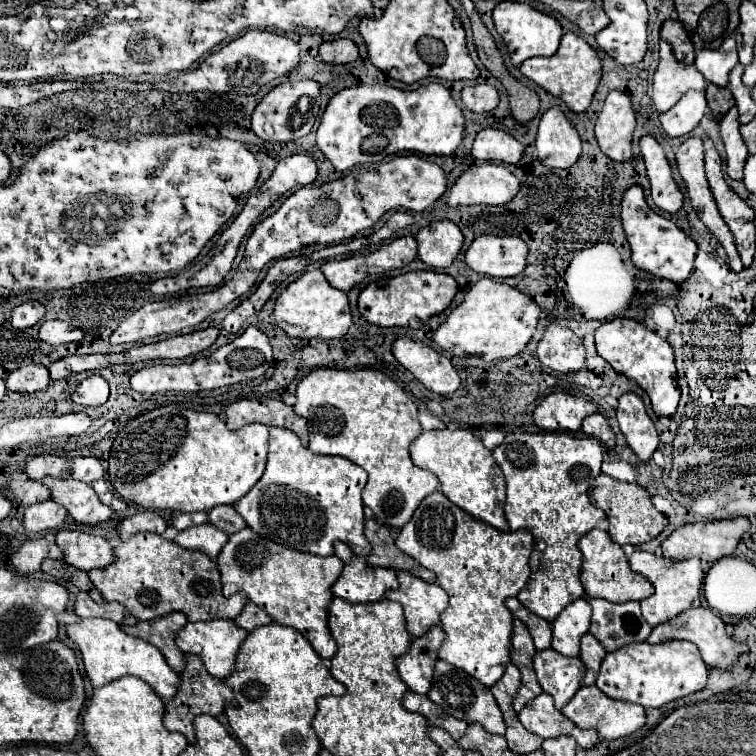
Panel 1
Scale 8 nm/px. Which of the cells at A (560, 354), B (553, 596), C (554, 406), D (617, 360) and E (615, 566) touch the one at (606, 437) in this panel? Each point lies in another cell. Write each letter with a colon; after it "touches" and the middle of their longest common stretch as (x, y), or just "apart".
A: apart
B: touches (597, 439)
C: touches (586, 418)
D: apart
E: apart

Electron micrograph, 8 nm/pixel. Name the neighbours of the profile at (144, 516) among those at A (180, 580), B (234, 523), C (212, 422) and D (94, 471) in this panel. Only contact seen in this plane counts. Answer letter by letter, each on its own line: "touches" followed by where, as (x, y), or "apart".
A: touches (142, 531)
B: apart
C: touches (150, 509)
D: apart

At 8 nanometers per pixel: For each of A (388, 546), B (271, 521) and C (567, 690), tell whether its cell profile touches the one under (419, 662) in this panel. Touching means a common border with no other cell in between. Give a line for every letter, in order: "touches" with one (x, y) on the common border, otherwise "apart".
A: apart
B: apart
C: apart

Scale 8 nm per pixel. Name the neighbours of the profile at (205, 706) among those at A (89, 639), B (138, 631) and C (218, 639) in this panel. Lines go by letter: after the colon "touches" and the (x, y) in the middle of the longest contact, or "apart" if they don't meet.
A: touches (177, 691)
B: touches (185, 664)
C: touches (204, 665)

